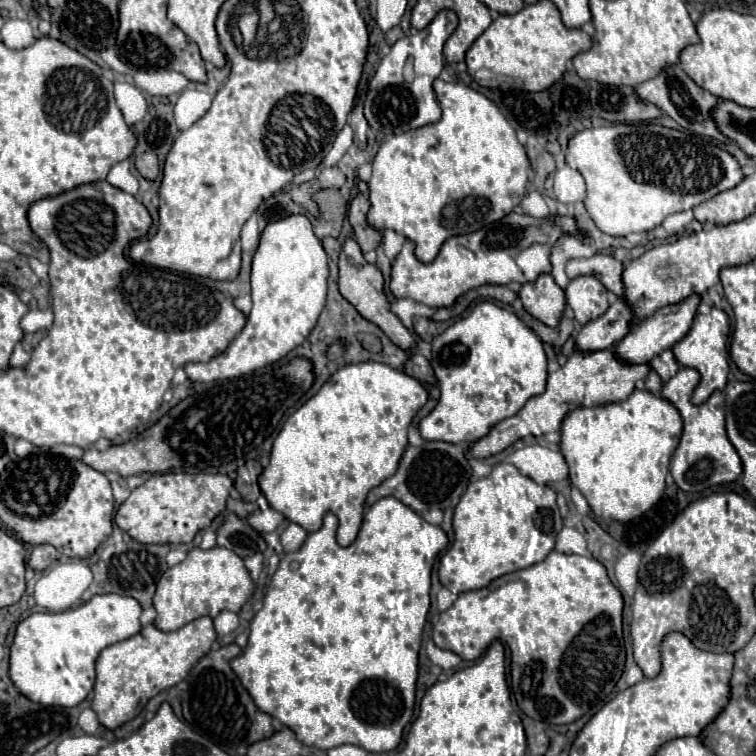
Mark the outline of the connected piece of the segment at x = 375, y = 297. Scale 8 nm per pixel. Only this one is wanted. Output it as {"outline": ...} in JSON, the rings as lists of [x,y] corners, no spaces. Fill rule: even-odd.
{"outline":[[[347,237],[345,243],[343,243],[343,249],[339,253],[339,291],[341,295],[353,303],[357,307],[357,311],[373,321],[375,325],[379,325],[383,329],[383,333],[395,343],[399,345],[401,349],[415,349],[417,345],[417,337],[411,329],[407,329],[397,317],[395,313],[389,309],[389,303],[385,299],[385,293],[383,293],[383,275],[381,271],[377,269],[377,265],[373,263],[367,263],[363,253],[361,253],[361,247],[357,245],[357,241],[353,237]]]}

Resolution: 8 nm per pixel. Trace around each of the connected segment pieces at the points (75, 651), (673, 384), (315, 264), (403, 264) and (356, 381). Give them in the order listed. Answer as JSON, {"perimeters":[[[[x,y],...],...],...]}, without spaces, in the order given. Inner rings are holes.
{"perimeters":[[[[95,595],[91,601],[75,609],[67,609],[61,613],[47,611],[47,613],[29,615],[17,625],[15,639],[11,645],[9,677],[13,685],[21,691],[21,695],[41,705],[57,705],[57,707],[79,705],[87,697],[87,693],[93,689],[97,655],[105,647],[137,635],[141,631],[139,615],[141,615],[141,605],[133,597],[123,597],[123,595]]],[[[681,367],[673,379],[669,379],[663,387],[663,397],[669,399],[683,417],[683,437],[673,453],[673,465],[669,463],[669,471],[683,491],[701,491],[711,485],[731,483],[741,475],[741,459],[727,439],[725,433],[725,393],[713,393],[703,405],[691,403],[691,393],[699,383],[699,373],[695,369]]],[[[289,215],[269,223],[259,247],[253,255],[251,297],[253,309],[243,331],[229,343],[229,347],[207,363],[187,363],[185,371],[191,381],[209,383],[217,379],[235,379],[253,373],[283,359],[289,351],[305,341],[327,299],[327,253],[315,237],[311,221],[305,215]]],[[[511,213],[501,221],[483,227],[475,233],[449,237],[431,263],[421,263],[413,253],[413,241],[405,239],[403,249],[395,257],[391,267],[389,287],[397,299],[407,297],[427,307],[451,307],[455,299],[469,289],[481,285],[507,285],[513,281],[529,283],[535,281],[541,273],[549,273],[549,251],[553,243],[565,233],[577,233],[573,217],[553,217],[553,225],[549,225],[543,219]]],[[[365,361],[341,367],[305,405],[287,417],[283,429],[273,441],[269,465],[259,475],[259,487],[267,503],[287,521],[301,525],[307,533],[321,529],[327,513],[337,515],[337,543],[341,547],[351,545],[361,529],[367,493],[395,473],[401,453],[407,447],[407,427],[425,403],[427,389],[417,379],[389,365]]]]}

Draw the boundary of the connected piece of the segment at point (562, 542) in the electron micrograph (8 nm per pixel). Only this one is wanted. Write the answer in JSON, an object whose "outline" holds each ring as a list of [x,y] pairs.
{"outline":[[[563,527],[561,533],[557,535],[555,541],[555,551],[559,553],[577,553],[577,555],[587,555],[587,545],[585,545],[585,537],[575,529],[575,527]]]}

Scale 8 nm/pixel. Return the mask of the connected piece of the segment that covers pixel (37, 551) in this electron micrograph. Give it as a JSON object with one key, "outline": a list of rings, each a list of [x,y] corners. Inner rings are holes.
{"outline":[[[37,545],[33,547],[27,565],[35,571],[45,571],[57,559],[57,549],[51,545]]]}

